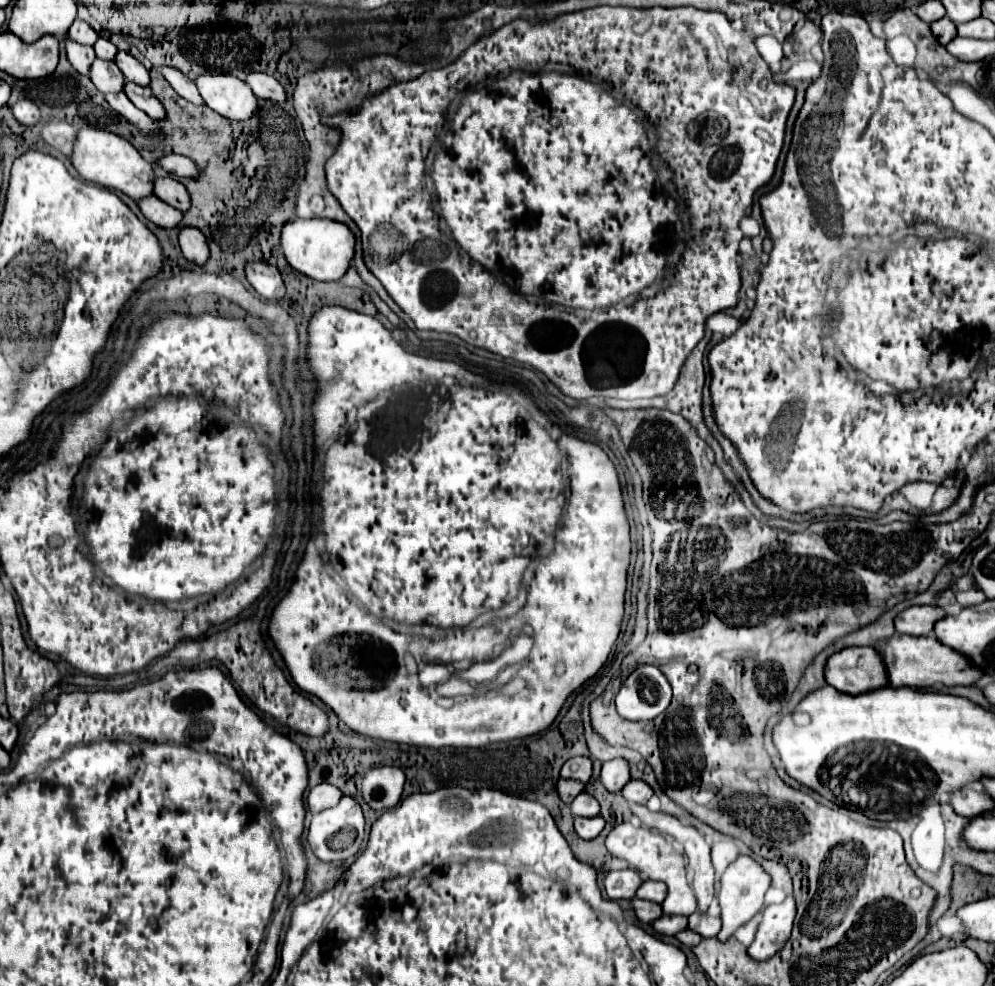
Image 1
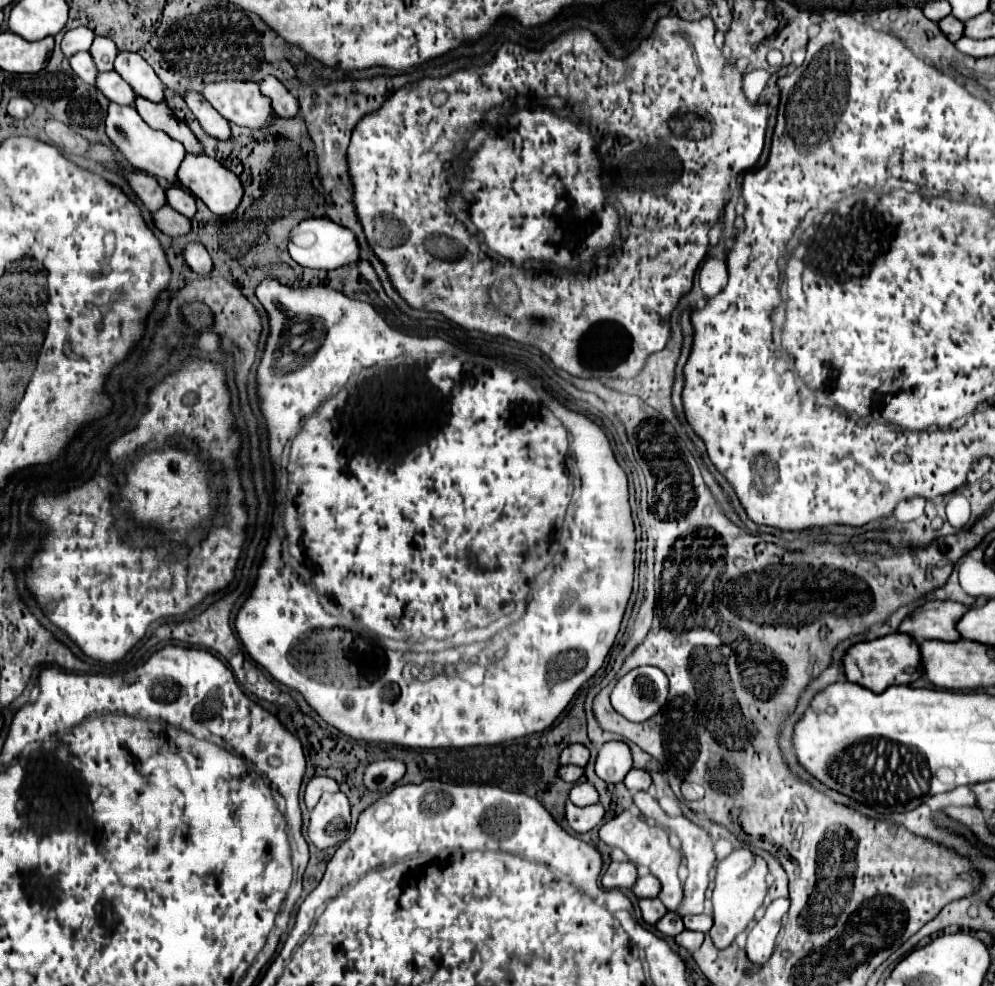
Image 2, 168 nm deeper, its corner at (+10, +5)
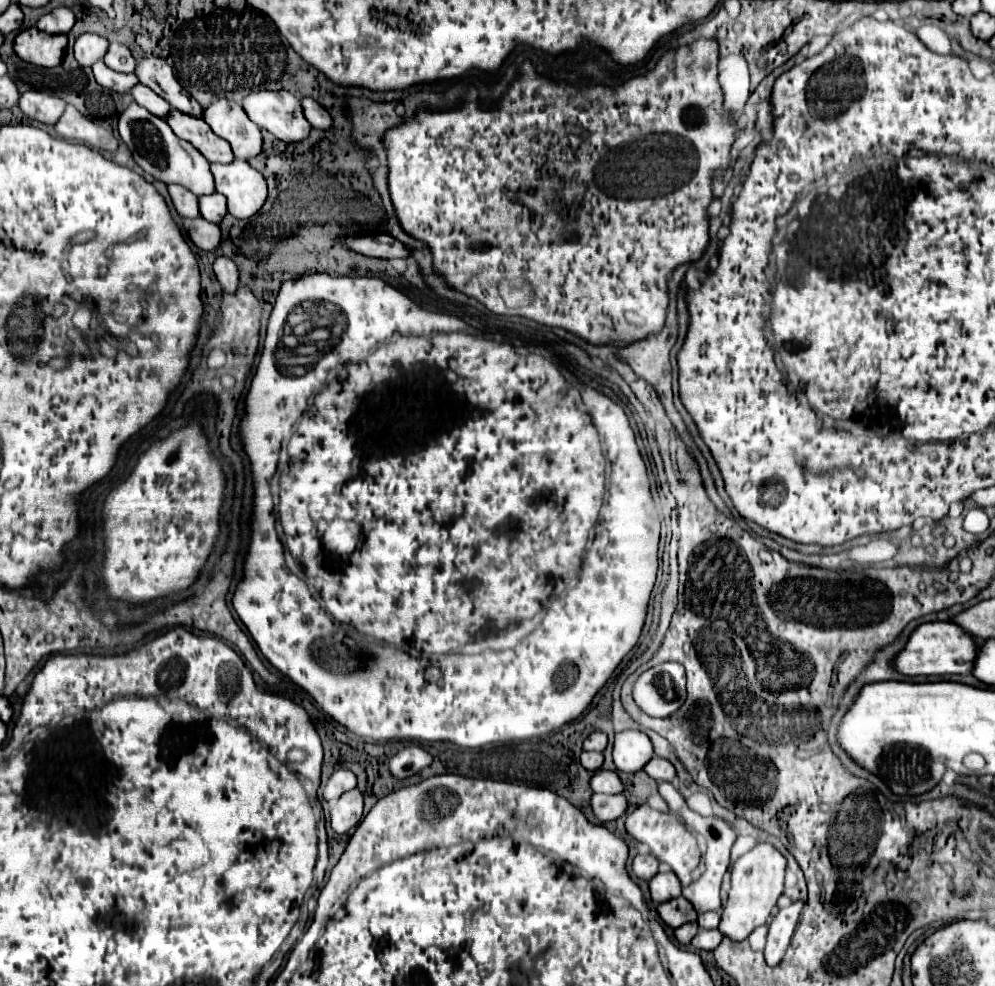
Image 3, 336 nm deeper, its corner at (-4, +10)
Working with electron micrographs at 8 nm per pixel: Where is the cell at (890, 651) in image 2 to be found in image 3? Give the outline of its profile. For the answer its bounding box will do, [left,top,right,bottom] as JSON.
[892,622,978,676]

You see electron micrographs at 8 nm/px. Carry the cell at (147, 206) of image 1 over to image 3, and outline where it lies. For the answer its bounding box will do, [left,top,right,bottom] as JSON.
[184,218,220,252]

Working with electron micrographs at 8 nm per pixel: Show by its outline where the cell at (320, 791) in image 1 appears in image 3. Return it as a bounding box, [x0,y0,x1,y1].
[324,770,356,800]

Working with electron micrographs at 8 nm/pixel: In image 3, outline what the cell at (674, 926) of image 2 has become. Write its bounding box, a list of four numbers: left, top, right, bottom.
[676,922,698,944]

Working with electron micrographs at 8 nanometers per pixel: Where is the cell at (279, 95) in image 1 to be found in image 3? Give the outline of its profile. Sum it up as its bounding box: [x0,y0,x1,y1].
[302,98,334,130]

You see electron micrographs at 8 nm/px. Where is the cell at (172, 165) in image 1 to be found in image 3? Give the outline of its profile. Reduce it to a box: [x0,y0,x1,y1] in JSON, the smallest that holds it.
[212,160,266,220]

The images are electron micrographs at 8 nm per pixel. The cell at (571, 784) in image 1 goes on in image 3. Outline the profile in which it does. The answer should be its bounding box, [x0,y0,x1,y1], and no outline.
[580,752,604,772]

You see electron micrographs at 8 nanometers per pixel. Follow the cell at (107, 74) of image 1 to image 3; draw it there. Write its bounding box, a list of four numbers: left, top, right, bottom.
[132,84,172,118]

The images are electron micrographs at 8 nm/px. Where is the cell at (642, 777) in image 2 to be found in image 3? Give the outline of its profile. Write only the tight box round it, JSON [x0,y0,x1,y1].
[644,756,676,782]

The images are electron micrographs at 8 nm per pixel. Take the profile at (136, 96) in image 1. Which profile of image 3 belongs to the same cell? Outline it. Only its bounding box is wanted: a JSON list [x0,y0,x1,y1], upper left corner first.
[166,110,234,164]

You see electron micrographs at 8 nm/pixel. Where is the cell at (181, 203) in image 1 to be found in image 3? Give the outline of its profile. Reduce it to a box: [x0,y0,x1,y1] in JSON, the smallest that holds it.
[200,194,228,224]

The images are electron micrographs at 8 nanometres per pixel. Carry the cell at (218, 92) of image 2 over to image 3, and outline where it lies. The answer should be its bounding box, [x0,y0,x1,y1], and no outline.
[242,90,312,142]

